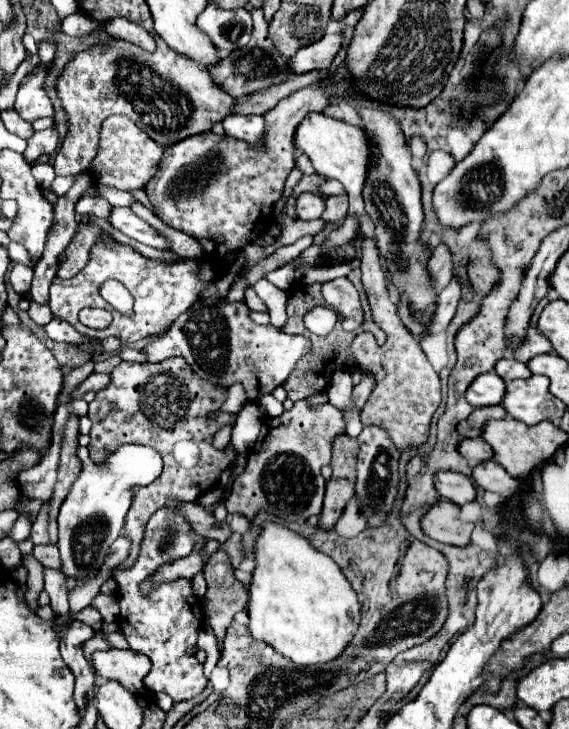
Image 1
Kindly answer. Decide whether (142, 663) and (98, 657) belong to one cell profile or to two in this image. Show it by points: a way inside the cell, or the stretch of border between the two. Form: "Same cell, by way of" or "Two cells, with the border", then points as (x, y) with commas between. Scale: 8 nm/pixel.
Same cell, by way of (120, 657)

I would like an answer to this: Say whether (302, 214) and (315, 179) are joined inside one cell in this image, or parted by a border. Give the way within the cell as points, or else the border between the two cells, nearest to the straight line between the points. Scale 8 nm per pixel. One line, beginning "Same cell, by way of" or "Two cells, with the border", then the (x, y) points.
Two cells, with the border (295, 202), (297, 196), (300, 196), (302, 193), (305, 192), (312, 192), (313, 194), (322, 197), (322, 199), (325, 201)

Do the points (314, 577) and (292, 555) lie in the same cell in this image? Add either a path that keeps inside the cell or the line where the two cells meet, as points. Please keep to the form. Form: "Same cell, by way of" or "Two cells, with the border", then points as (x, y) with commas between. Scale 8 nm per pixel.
Same cell, by way of (306, 566)

